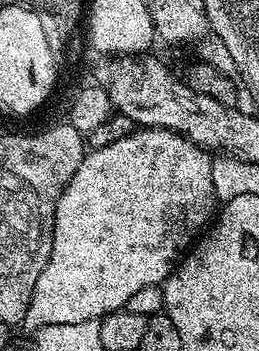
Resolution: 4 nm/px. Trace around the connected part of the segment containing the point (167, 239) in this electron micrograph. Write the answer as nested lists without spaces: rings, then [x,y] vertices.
[[[137,128],[135,133],[126,135],[126,139],[118,139],[118,143],[110,143],[107,147],[98,147],[85,152],[78,171],[68,181],[64,193],[57,201],[56,214],[53,221],[53,249],[42,271],[37,285],[34,287],[33,297],[30,299],[29,310],[26,311],[23,328],[35,331],[47,325],[58,323],[86,323],[87,321],[100,321],[110,313],[127,306],[130,295],[142,291],[142,287],[163,286],[164,281],[184,254],[191,250],[194,242],[205,232],[206,226],[213,220],[218,209],[216,192],[214,191],[214,175],[212,174],[213,158],[190,139],[181,133],[169,129]]]

